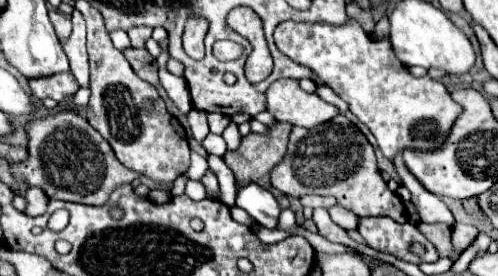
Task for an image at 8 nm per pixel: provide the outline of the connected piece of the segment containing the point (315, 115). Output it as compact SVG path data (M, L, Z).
M278 79L266 91L266 111L276 121L298 127L316 127L338 115L338 109L322 101L316 93L300 89L298 81Z

